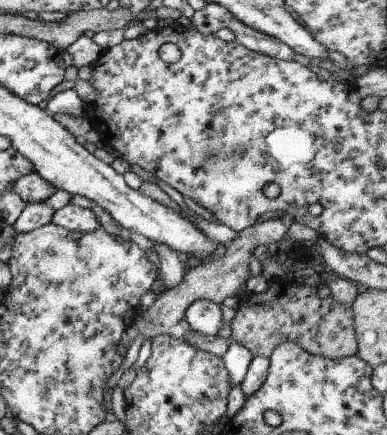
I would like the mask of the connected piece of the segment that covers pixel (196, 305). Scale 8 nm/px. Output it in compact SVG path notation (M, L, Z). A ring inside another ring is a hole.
M207 299L193 301L187 306L184 318L193 331L204 335L216 335L223 326L219 306Z

